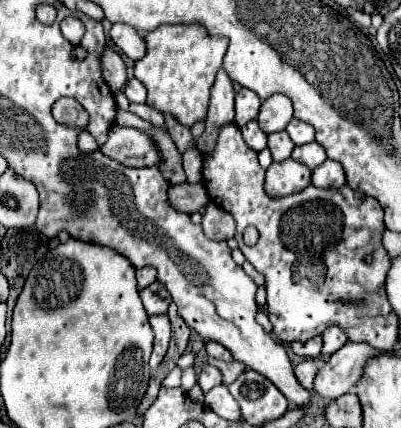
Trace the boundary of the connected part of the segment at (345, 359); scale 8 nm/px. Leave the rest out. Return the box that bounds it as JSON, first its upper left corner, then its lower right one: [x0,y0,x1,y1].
[313,342,379,398]

